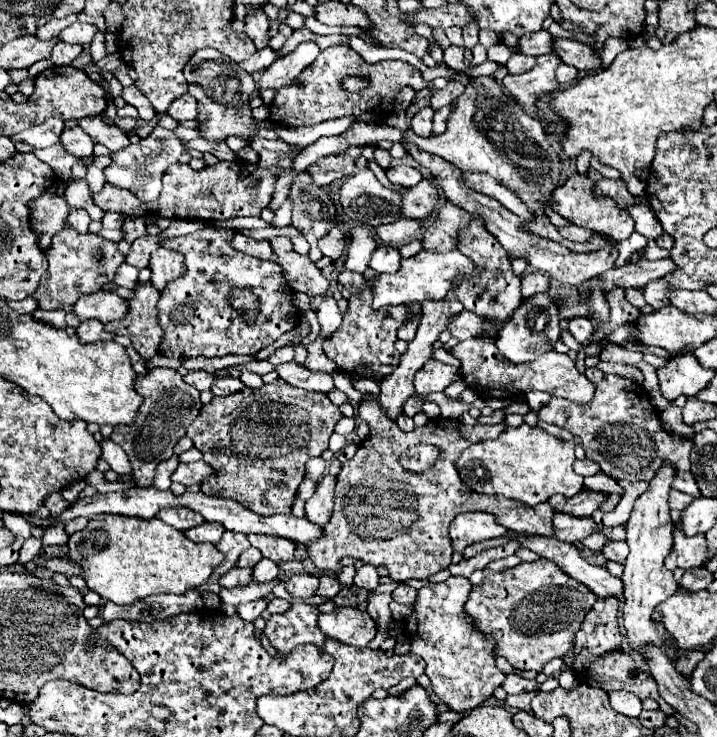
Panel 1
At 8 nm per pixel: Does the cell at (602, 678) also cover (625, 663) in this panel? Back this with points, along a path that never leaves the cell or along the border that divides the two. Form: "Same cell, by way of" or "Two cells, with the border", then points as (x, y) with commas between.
Same cell, by way of (614, 673)

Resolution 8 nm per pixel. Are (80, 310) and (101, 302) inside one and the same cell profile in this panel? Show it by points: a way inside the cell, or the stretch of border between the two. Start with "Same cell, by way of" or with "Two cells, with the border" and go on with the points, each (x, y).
Same cell, by way of (90, 302)

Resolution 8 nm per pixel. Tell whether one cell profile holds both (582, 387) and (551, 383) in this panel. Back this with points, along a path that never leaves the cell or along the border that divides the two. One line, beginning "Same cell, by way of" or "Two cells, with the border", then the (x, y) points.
Same cell, by way of (566, 386)

